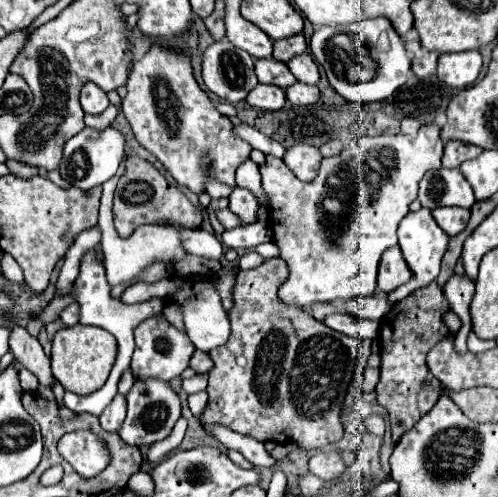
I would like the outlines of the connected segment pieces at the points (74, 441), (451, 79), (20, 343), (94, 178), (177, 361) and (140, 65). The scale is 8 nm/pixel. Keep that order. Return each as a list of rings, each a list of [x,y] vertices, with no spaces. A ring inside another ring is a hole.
[[[90,431],[64,435],[58,443],[58,451],[82,477],[94,477],[108,465],[108,451],[104,443]]]
[[[478,51],[442,53],[438,57],[438,79],[448,87],[462,89],[476,81],[482,69],[482,57]]]
[[[10,323],[10,351],[14,353],[16,363],[26,367],[38,377],[38,383],[52,389],[54,387],[54,375],[50,371],[50,359],[44,355],[42,345],[38,339],[32,339],[26,329],[22,329],[16,323]]]
[[[112,125],[102,129],[102,131],[96,131],[92,127],[84,127],[78,135],[74,135],[64,145],[64,157],[62,157],[62,163],[60,163],[60,175],[66,181],[70,181],[74,187],[92,189],[96,185],[106,183],[110,177],[116,175],[122,159],[126,157],[124,151],[126,151],[126,139]]]
[[[150,317],[142,321],[134,329],[136,337],[136,349],[132,357],[132,375],[134,379],[160,379],[170,381],[174,377],[180,377],[180,373],[188,367],[188,361],[194,353],[192,341],[178,329],[174,329],[170,323],[166,323],[162,317]]]
[[[154,45],[140,61],[136,61],[126,89],[128,95],[122,99],[122,113],[138,143],[156,155],[178,185],[196,195],[206,191],[210,179],[230,187],[236,185],[234,171],[248,159],[252,147],[232,135],[230,119],[220,115],[208,95],[198,87],[192,77],[188,55],[164,51]],[[206,157],[210,159],[208,167],[202,163]]]

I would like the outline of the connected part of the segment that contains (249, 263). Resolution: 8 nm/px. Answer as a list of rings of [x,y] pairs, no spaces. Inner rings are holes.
[[[250,251],[250,253],[246,253],[246,255],[240,257],[238,267],[240,267],[240,269],[254,269],[254,267],[258,267],[260,263],[262,263],[262,255],[258,255],[256,251]]]

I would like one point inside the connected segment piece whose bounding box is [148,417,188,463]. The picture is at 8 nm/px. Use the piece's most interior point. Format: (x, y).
(158, 451)

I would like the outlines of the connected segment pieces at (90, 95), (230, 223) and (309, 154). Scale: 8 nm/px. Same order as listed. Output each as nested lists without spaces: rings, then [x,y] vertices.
[[[84,83],[80,103],[86,113],[102,113],[110,105],[106,93],[100,87],[96,87],[96,83]]]
[[[222,209],[222,211],[218,211],[218,219],[220,219],[220,223],[224,225],[224,229],[234,229],[234,227],[242,225],[240,219],[236,219],[236,215],[234,215],[230,209]]]
[[[298,143],[298,145],[290,147],[290,149],[286,151],[286,155],[284,155],[284,163],[288,165],[288,169],[292,169],[292,173],[294,173],[300,181],[312,181],[312,179],[320,173],[320,167],[322,167],[322,162],[320,166],[320,161],[324,161],[324,159],[330,158],[323,158],[322,160],[320,151],[318,151],[316,147],[312,147],[312,145],[306,145],[306,143]]]

